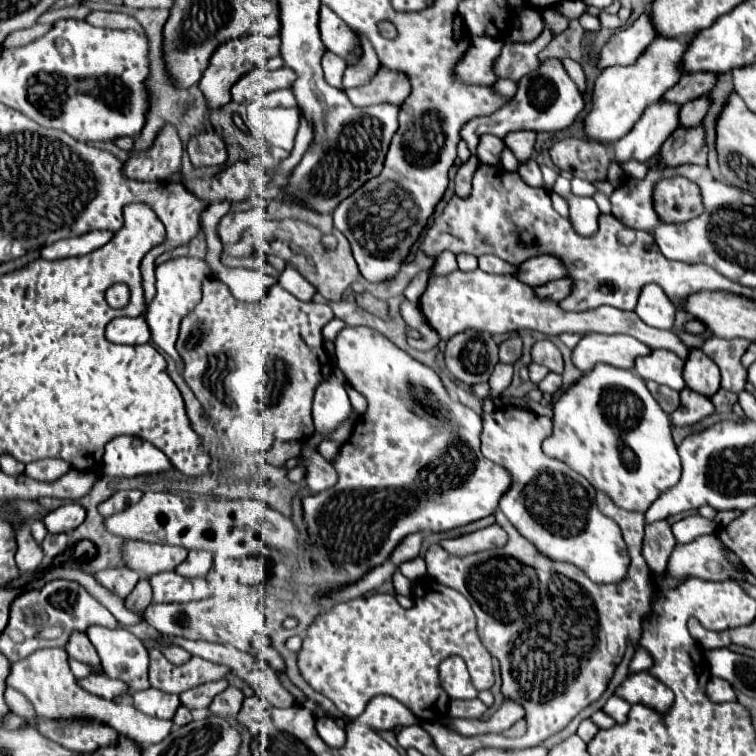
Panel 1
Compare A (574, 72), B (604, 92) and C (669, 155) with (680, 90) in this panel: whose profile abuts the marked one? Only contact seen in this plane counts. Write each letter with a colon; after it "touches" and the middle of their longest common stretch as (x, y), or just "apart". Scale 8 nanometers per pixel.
A: apart
B: touches (672, 86)
C: apart

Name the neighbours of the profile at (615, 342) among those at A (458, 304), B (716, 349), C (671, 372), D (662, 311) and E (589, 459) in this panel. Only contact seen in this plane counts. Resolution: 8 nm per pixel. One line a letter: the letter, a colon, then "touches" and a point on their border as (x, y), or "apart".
A: touches (621, 333)
B: apart
C: touches (639, 357)
D: apart
E: touches (610, 365)

